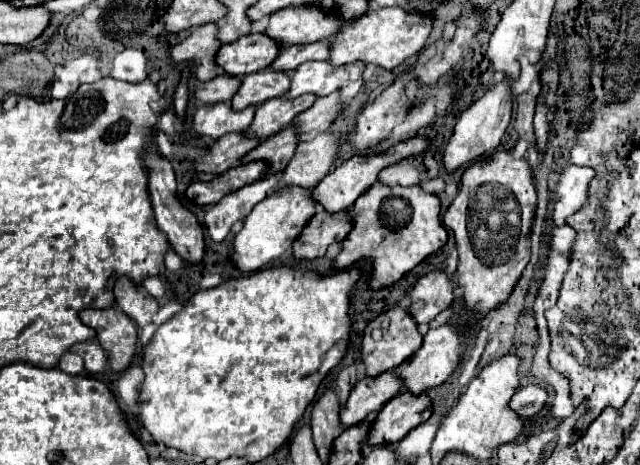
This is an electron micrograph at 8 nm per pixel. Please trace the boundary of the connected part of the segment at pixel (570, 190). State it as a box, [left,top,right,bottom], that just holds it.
[554,165,596,227]

